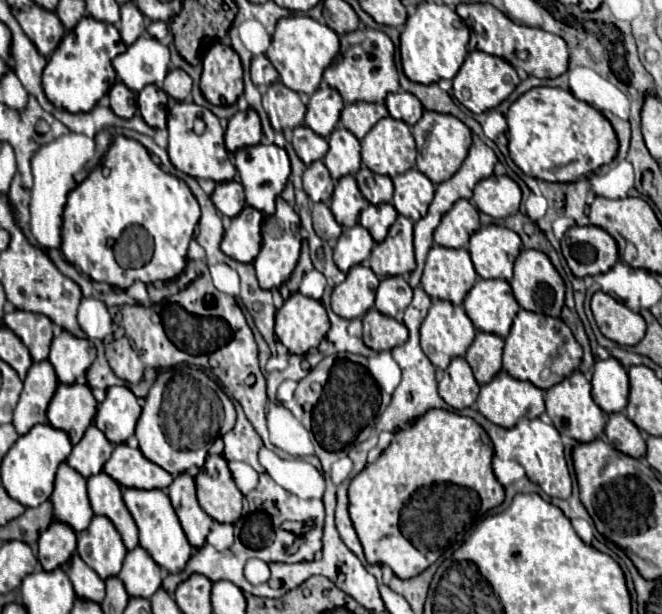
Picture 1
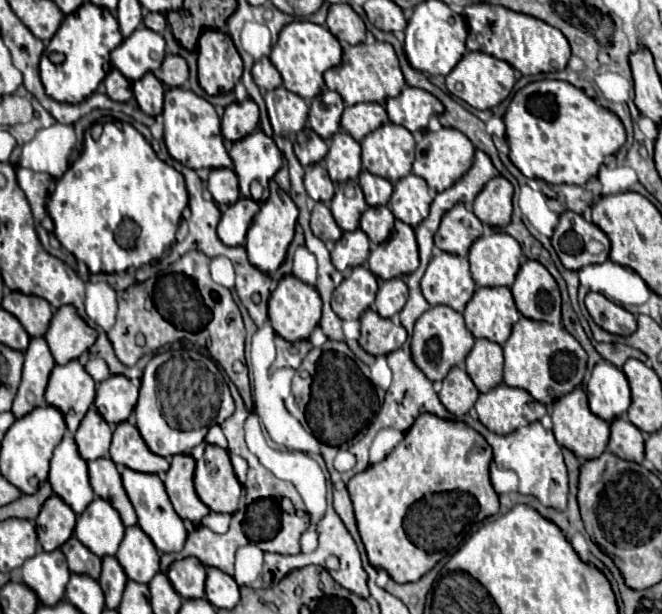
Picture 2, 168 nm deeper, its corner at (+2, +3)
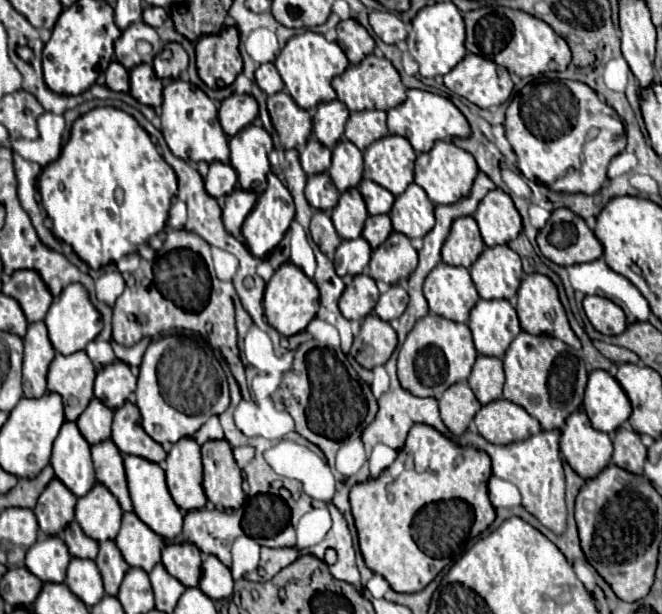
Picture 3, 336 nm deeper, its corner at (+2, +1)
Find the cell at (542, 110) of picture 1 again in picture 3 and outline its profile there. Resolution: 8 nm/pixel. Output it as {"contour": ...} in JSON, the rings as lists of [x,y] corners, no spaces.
{"contour":[[[580,81],[528,83],[510,101],[504,127],[520,173],[564,193],[592,195],[600,191],[610,159],[626,147],[624,123],[618,113]]]}

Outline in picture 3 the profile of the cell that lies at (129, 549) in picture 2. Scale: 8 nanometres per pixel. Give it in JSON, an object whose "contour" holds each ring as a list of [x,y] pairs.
{"contour":[[[124,513],[116,545],[130,567],[140,567],[146,573],[150,573],[152,567],[160,563],[160,553],[166,543],[134,513]]]}

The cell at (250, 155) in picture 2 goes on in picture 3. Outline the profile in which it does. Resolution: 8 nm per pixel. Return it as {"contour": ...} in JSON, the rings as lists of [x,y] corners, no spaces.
{"contour":[[[256,125],[244,127],[240,133],[230,137],[230,165],[238,173],[240,187],[250,191],[254,183],[258,187],[266,185],[266,175],[270,173],[268,155],[272,151],[272,137]]]}

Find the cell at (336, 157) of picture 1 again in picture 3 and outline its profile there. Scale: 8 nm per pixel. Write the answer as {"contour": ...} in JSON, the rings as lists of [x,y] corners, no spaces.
{"contour":[[[342,137],[332,149],[332,165],[328,173],[340,193],[356,187],[362,179],[362,151]]]}

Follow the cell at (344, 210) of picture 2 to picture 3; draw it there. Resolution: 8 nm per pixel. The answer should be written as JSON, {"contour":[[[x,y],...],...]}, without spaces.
{"contour":[[[356,187],[344,191],[338,199],[338,205],[332,209],[332,223],[336,223],[336,231],[340,231],[342,239],[356,239],[362,235],[364,221],[368,217],[366,203]]]}

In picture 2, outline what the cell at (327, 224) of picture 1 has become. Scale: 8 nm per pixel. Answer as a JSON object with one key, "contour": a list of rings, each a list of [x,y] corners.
{"contour":[[[316,203],[312,211],[312,219],[310,219],[310,229],[318,239],[322,239],[328,245],[336,243],[342,237],[342,229],[336,225],[328,205],[324,203]]]}

